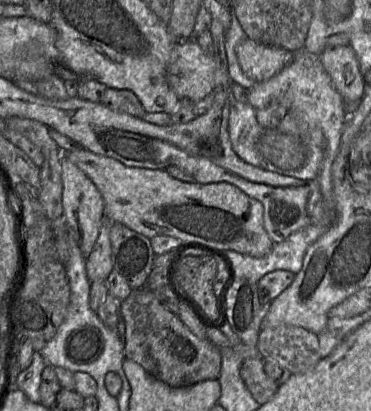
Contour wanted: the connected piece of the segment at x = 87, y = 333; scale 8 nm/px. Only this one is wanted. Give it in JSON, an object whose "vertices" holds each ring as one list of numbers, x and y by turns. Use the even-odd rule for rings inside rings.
{"vertices":[[81,326,70,332,65,341,65,353,75,363,90,364,98,359,103,350,103,339,90,326]]}

